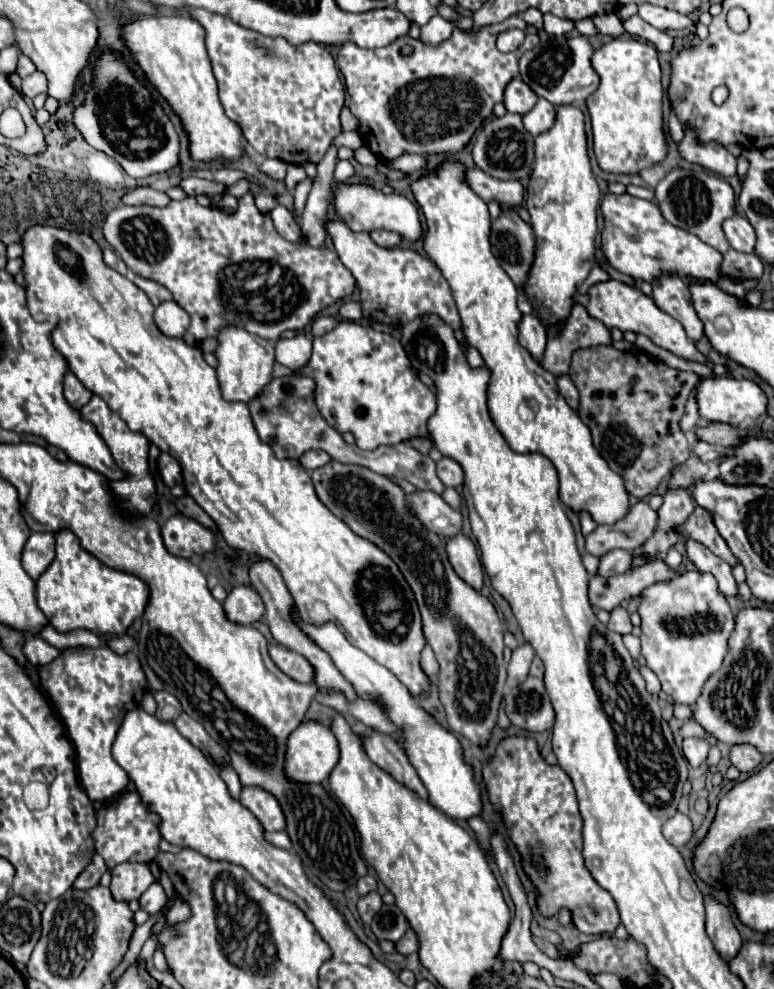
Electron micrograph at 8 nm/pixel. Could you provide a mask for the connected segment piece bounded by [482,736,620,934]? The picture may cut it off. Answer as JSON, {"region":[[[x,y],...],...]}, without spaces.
{"region":[[[506,738],[494,758],[484,766],[482,778],[486,782],[492,804],[502,808],[504,824],[510,840],[516,844],[522,866],[538,890],[538,906],[542,914],[558,914],[562,908],[572,912],[572,922],[584,934],[614,934],[620,924],[620,914],[614,898],[592,878],[582,858],[582,816],[578,810],[572,780],[560,766],[550,766],[542,760],[534,738]]]}

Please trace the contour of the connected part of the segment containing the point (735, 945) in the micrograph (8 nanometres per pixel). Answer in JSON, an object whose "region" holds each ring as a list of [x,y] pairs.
{"region":[[[704,898],[706,904],[706,932],[724,962],[730,962],[742,948],[742,938],[730,920],[730,910],[716,898]]]}

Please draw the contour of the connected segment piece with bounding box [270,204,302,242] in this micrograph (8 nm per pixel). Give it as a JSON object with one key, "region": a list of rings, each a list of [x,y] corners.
{"region":[[[276,204],[276,208],[270,212],[272,216],[272,222],[274,222],[274,228],[280,232],[280,236],[284,236],[286,240],[290,242],[298,242],[302,238],[302,232],[300,232],[300,226],[296,224],[292,212],[282,206],[282,204]]]}

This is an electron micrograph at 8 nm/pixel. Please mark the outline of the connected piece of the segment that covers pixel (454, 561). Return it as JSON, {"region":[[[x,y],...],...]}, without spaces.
{"region":[[[452,536],[446,544],[446,552],[454,572],[466,584],[480,590],[484,584],[484,572],[482,572],[482,564],[472,540],[466,536]]]}

